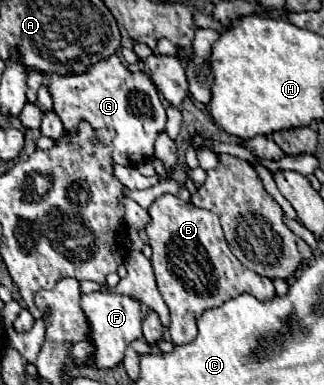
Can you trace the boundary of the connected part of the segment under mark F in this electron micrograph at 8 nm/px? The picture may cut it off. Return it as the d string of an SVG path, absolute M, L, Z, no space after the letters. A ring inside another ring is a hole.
M85 293L81 297L81 307L89 317L91 325L91 341L95 345L95 355L91 367L107 369L117 367L125 355L125 347L141 337L141 303L129 295L117 293Z

